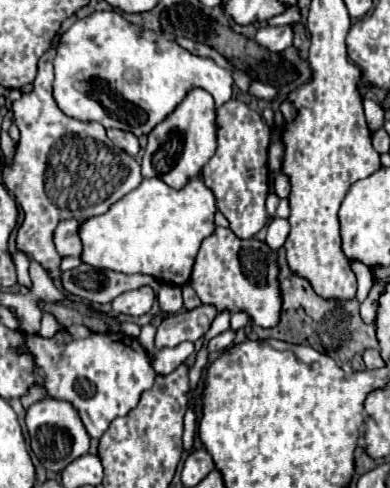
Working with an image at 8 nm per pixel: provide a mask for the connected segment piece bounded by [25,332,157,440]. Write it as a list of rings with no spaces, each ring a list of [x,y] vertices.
[[[93,332],[83,340],[69,340],[67,334],[57,334],[53,340],[29,334],[25,336],[29,352],[37,362],[37,374],[43,378],[49,396],[71,402],[77,408],[89,436],[97,440],[105,434],[113,418],[125,416],[137,406],[141,394],[149,390],[157,378],[139,340],[121,332]]]

